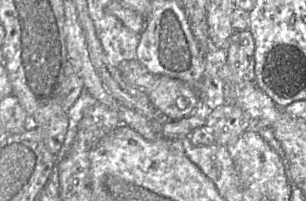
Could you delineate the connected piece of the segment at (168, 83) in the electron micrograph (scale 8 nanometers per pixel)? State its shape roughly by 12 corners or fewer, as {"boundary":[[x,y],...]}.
{"boundary":[[166,75],[145,92],[167,120],[200,108],[196,89]]}

